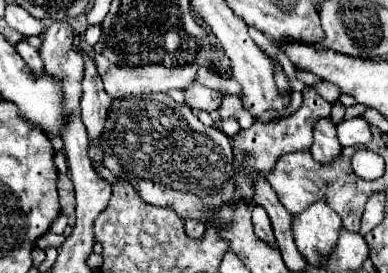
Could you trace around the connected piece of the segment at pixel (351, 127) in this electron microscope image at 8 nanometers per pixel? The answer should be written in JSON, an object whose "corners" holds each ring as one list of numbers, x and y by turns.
{"corners":[[353,118,353,120,345,120,337,124,337,138,343,148,367,144,371,140,371,130,369,130,367,120]]}

